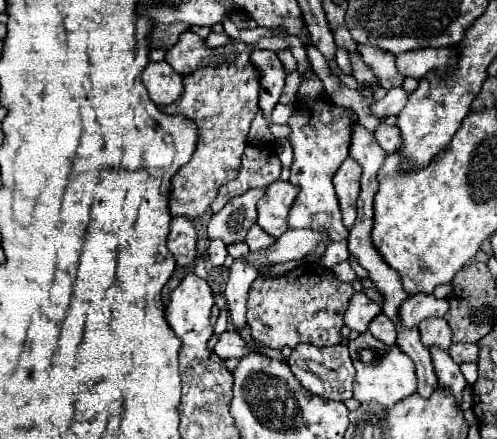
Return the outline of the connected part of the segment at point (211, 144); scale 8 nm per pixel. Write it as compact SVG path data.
M232 41L230 45L220 47L220 51L226 51L226 53L238 51L238 57L234 61L226 61L222 65L206 65L206 67L196 69L192 75L184 77L182 99L178 99L174 105L162 107L168 113L180 113L186 119L194 121L196 129L198 129L198 141L196 141L196 151L194 151L192 159L172 177L172 193L170 193L170 201L168 201L168 209L170 209L172 217L188 217L188 219L200 217L214 201L220 183L232 181L236 177L236 173L240 169L240 157L246 147L250 121L254 119L254 115L258 111L258 89L260 89L258 71L248 61L252 49L242 41Z

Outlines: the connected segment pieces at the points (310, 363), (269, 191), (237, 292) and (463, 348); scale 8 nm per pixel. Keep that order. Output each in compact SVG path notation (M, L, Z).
M298 345L292 349L288 357L288 365L294 371L296 379L314 395L332 401L348 401L352 397L352 381L354 381L354 365L348 355L346 345L334 347L314 347L314 345Z
M274 181L266 187L264 197L258 201L258 225L274 239L278 239L286 227L286 215L298 195L298 187L286 181Z
M234 259L234 265L230 267L230 279L226 283L226 305L228 305L228 317L230 323L242 331L246 325L246 299L252 281L258 277L258 271L248 265L242 259Z
M454 343L450 347L450 357L458 365L462 365L462 363L478 363L478 353L480 353L480 349L478 349L476 343L474 345L470 345L470 343Z

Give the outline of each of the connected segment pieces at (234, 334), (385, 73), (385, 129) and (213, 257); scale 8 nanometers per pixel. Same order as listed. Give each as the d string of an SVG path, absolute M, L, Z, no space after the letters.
M224 331L218 337L218 343L214 347L214 353L220 359L230 359L230 357L242 357L246 353L250 353L250 347L244 343L244 339L240 337L238 331Z
M360 45L360 53L364 63L376 73L376 77L380 79L380 87L390 89L390 87L398 87L402 85L402 77L398 75L396 67L394 67L394 55L376 47L368 47L368 45Z
M380 123L374 131L374 137L378 141L378 145L386 151L386 153L392 153L394 149L400 147L400 131L398 127L394 129L394 125L386 125L386 123Z
M212 241L210 247L208 247L208 261L212 267L220 267L224 265L224 259L226 259L226 245L222 241Z

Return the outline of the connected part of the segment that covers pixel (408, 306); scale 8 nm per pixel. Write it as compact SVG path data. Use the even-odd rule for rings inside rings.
M418 293L418 295L408 297L404 301L404 305L400 305L398 317L400 317L402 327L416 327L424 319L444 317L446 311L448 311L448 301L446 299L436 299L434 295Z

